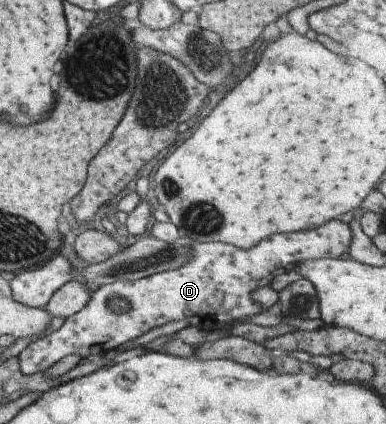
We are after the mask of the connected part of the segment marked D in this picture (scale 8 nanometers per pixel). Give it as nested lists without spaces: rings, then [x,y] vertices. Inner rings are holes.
[[[335,219],[325,223],[319,228],[303,232],[277,233],[261,239],[257,246],[243,250],[229,243],[197,242],[193,240],[193,260],[185,266],[179,266],[177,270],[161,271],[151,276],[134,281],[117,281],[101,286],[89,296],[89,302],[85,308],[68,316],[63,325],[46,337],[41,337],[27,344],[18,354],[23,374],[37,374],[43,370],[49,370],[53,364],[57,364],[61,358],[72,354],[78,354],[81,358],[97,356],[103,352],[109,352],[118,348],[129,340],[157,328],[167,322],[175,320],[203,321],[205,318],[218,319],[222,326],[241,322],[244,318],[260,314],[267,308],[261,308],[251,300],[251,294],[259,288],[267,288],[273,282],[273,278],[279,274],[287,274],[295,270],[299,262],[305,260],[336,259],[343,256],[350,249],[353,232],[349,224]]]

